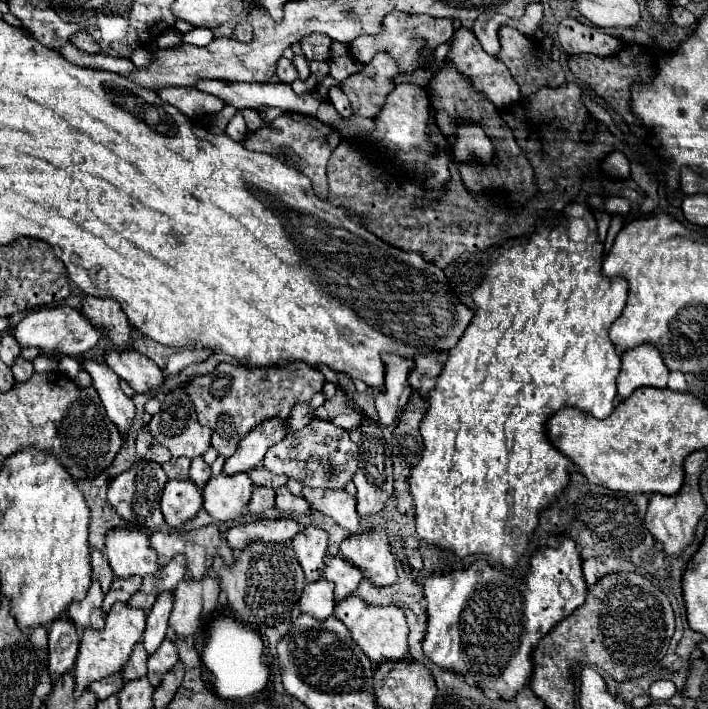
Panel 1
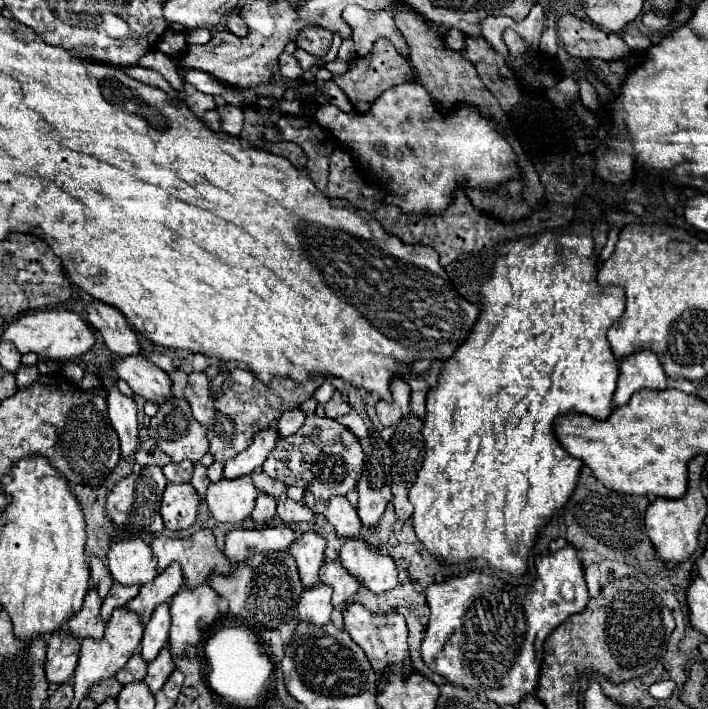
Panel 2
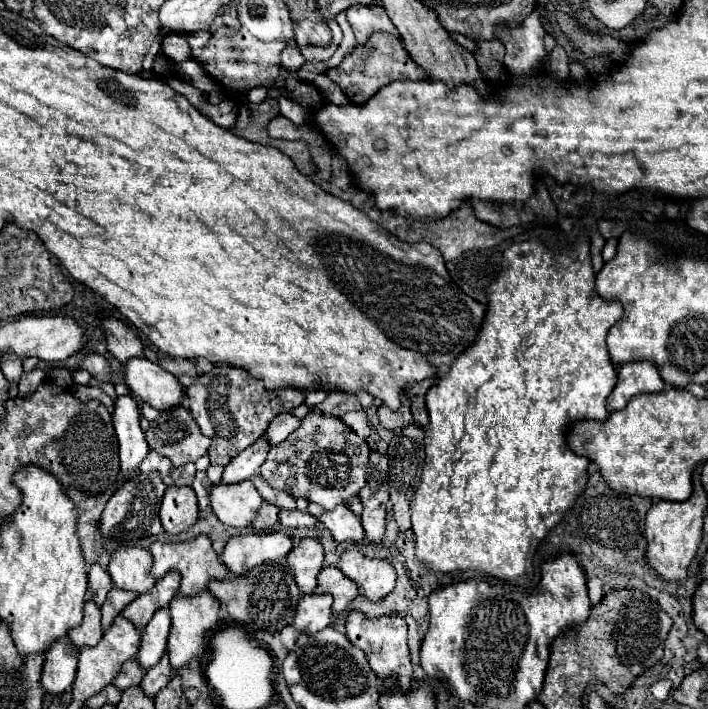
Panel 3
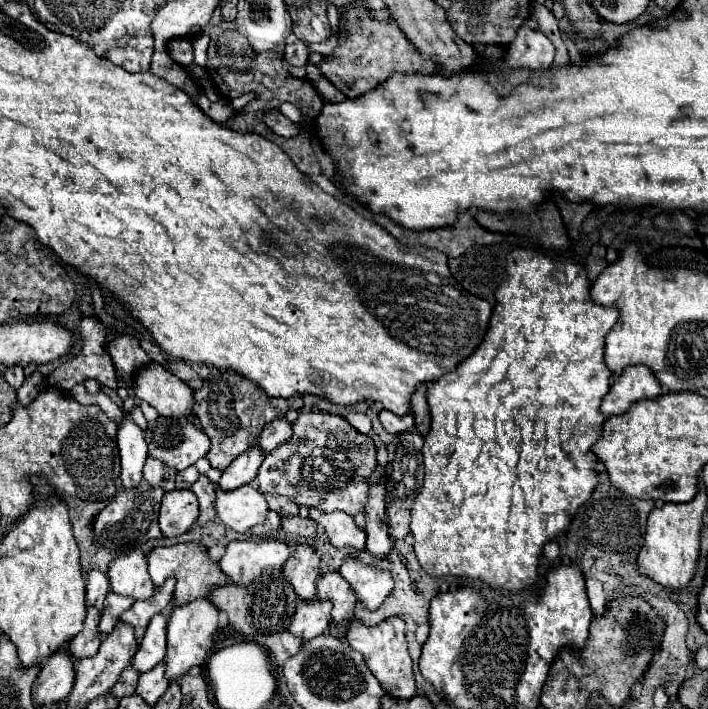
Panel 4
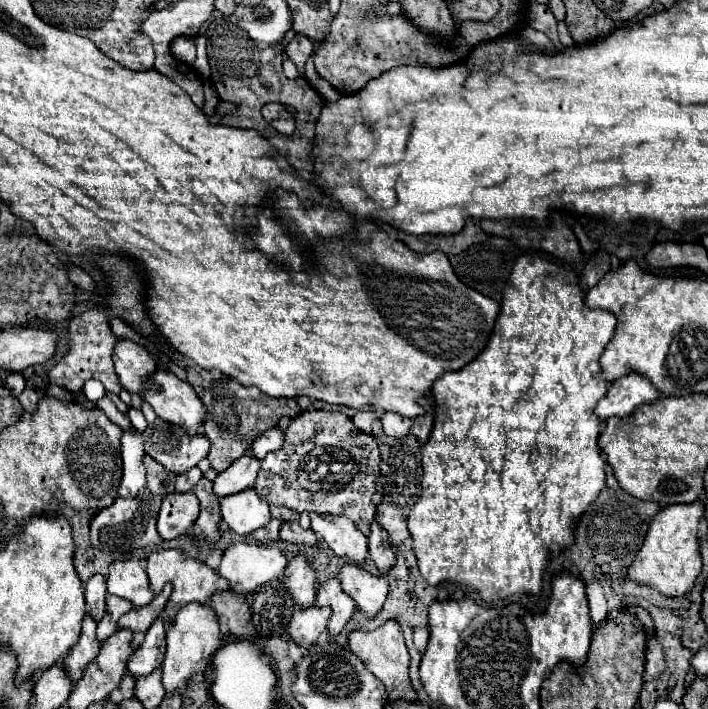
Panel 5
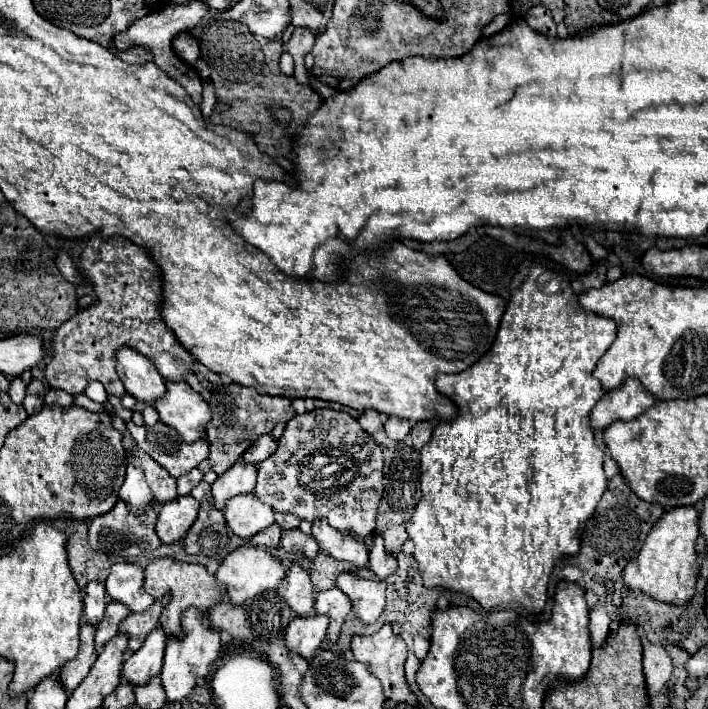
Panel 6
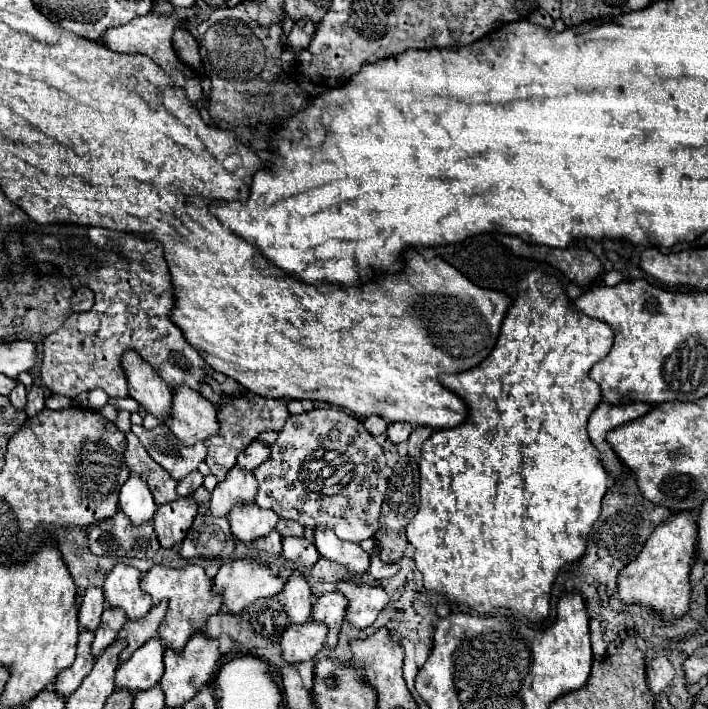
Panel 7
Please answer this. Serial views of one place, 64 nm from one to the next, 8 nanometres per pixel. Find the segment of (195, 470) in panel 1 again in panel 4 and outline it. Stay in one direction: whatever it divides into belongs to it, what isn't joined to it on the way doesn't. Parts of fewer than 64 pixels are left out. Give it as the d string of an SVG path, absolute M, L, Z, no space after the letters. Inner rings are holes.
M200 474L200 478L192 484L192 492L198 496L198 502L200 502L200 516L196 520L196 526L206 526L208 522L216 520L216 512L214 512L216 488L214 488L214 484L204 474Z

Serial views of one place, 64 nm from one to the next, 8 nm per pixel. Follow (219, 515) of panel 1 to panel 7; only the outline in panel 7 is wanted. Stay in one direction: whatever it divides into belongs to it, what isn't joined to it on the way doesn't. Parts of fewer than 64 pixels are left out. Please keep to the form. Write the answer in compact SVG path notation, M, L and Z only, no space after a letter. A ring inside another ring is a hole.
M256 504L236 506L228 516L232 534L240 542L252 542L262 536L268 536L276 528L278 520L280 516L274 510L264 510Z

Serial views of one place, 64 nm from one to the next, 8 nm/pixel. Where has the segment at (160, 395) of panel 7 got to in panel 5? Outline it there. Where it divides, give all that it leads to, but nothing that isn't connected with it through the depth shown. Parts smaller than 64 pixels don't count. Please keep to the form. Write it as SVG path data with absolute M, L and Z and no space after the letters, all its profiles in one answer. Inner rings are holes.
M120 340L114 348L114 366L122 386L130 394L142 394L146 382L156 372L156 362L148 352L130 340Z

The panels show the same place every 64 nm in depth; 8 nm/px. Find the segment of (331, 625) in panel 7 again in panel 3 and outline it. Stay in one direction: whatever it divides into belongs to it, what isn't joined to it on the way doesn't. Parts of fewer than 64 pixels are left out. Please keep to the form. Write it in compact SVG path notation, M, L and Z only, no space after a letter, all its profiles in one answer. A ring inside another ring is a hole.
M322 568L322 572L318 574L318 592L332 594L332 612L336 616L342 616L350 608L350 602L358 596L358 586L352 580L346 580L342 570Z

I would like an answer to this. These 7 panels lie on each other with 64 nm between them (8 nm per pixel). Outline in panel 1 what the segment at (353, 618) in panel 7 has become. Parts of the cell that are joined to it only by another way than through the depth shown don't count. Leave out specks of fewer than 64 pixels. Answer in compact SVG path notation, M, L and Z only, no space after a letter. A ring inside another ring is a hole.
M372 530L348 536L340 544L340 556L362 570L372 586L386 588L396 584L398 576L386 532Z

